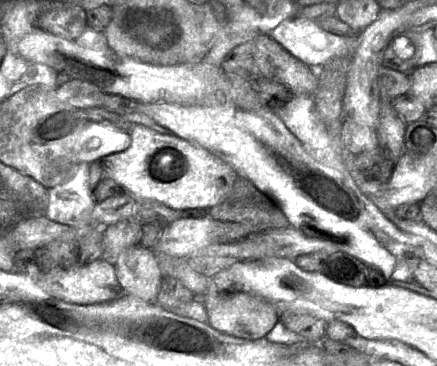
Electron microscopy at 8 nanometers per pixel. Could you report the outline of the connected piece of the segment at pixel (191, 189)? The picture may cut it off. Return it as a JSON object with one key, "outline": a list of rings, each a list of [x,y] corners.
{"outline":[[[141,124],[130,125],[126,131],[131,139],[130,146],[125,151],[104,156],[98,162],[102,170],[102,178],[114,180],[134,198],[158,201],[173,210],[182,211],[193,208],[209,209],[230,191],[236,178],[235,170],[196,143],[176,135],[158,133]]]}

